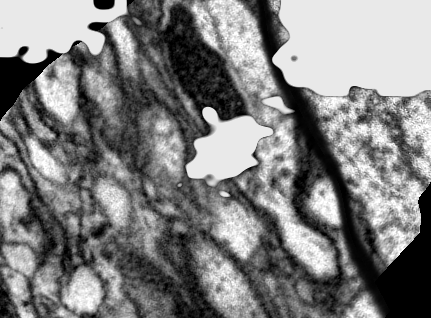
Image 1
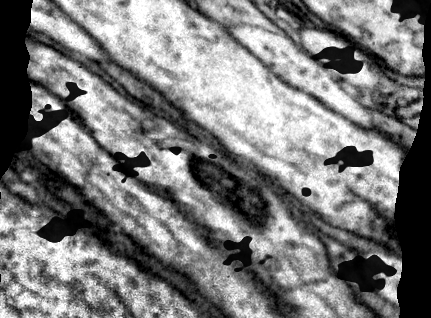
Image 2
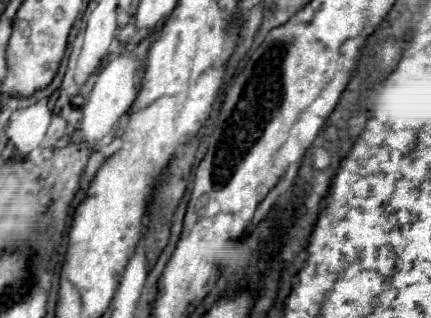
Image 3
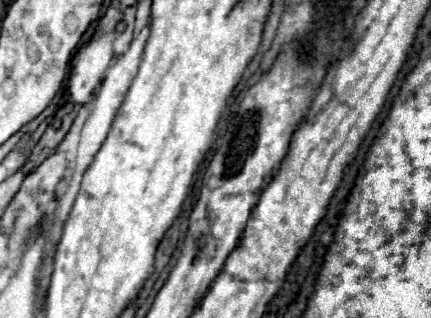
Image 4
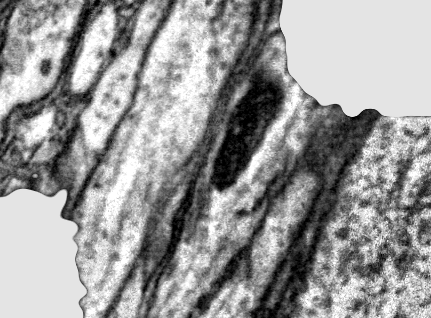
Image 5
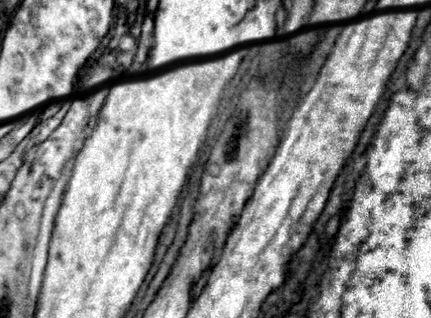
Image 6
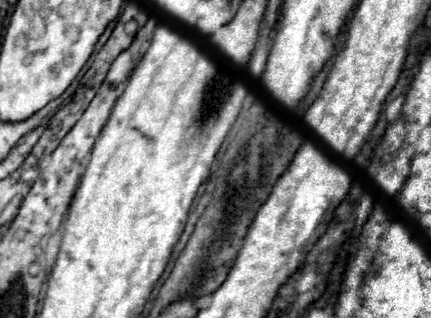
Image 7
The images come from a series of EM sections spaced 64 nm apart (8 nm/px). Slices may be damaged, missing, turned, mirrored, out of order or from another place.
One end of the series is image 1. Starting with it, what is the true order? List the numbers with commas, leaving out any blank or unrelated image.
1, 3, 5, 2, 4, 6, 7

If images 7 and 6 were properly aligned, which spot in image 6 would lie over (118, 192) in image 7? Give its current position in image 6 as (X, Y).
(105, 186)

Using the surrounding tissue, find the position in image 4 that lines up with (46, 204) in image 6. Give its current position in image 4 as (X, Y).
(51, 220)

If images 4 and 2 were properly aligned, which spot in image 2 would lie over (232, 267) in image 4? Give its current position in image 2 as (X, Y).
(106, 155)

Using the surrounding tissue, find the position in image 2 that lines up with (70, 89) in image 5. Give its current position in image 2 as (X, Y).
(312, 29)

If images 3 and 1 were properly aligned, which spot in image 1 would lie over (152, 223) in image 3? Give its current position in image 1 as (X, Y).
(242, 242)

